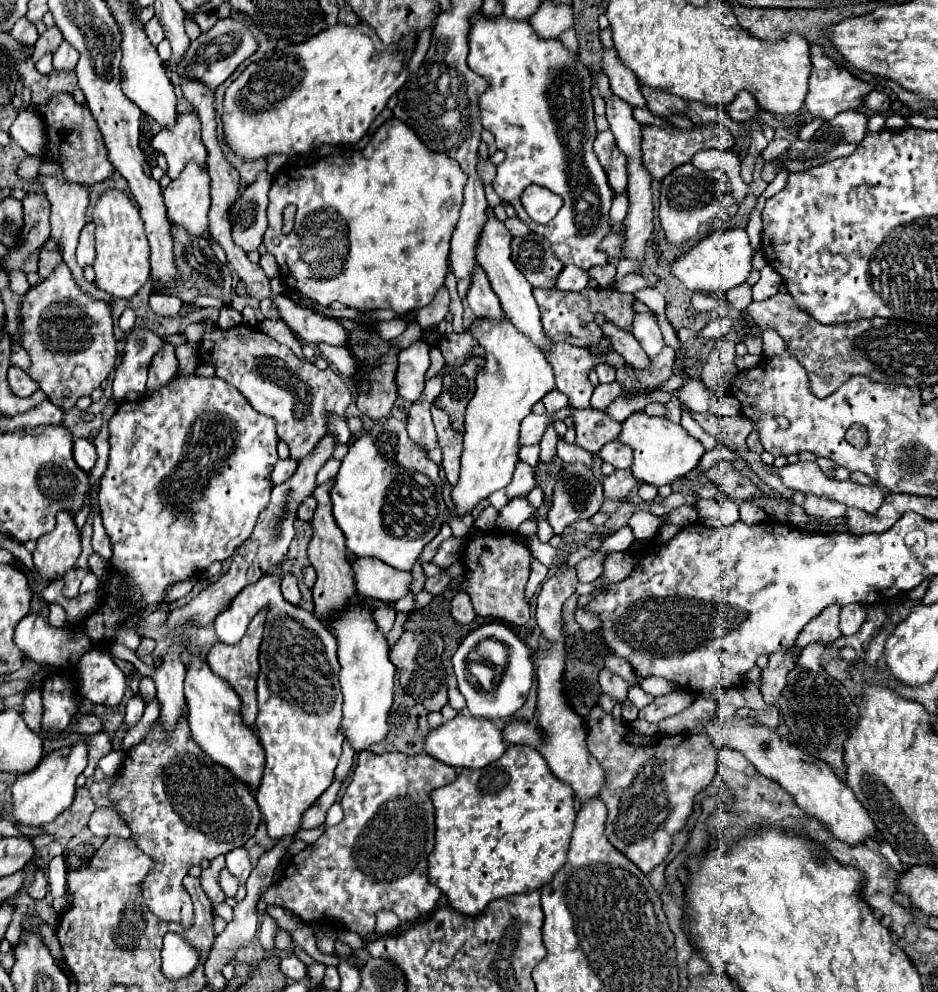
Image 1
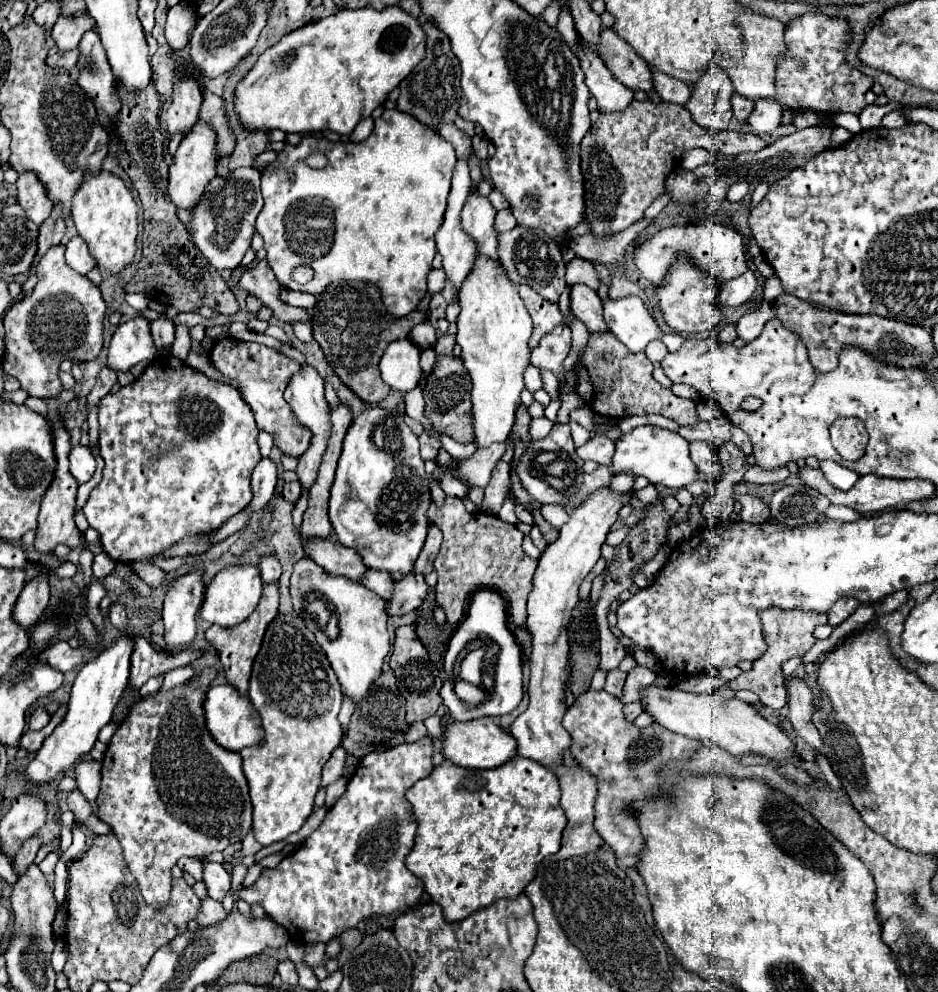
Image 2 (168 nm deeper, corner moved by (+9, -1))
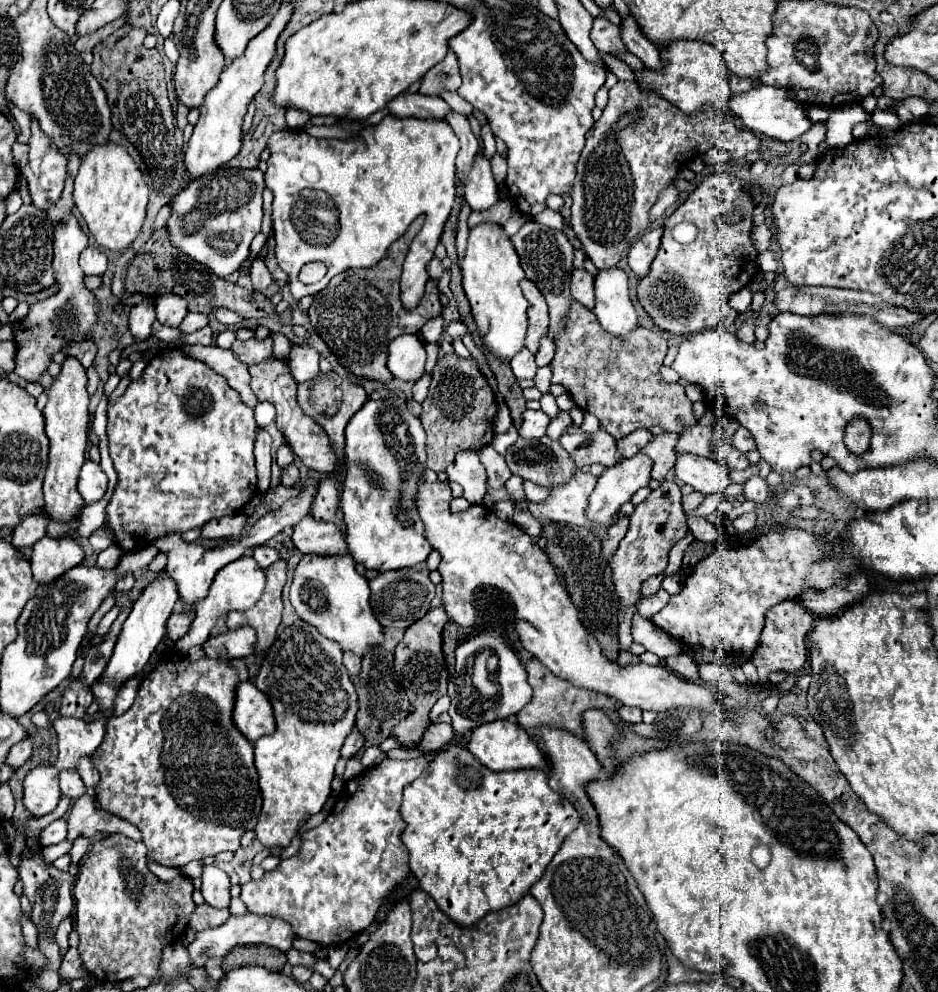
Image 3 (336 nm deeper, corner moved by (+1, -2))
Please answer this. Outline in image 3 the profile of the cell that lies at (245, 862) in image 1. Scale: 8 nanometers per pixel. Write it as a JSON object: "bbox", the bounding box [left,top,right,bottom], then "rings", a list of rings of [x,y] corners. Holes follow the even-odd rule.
{"bbox":[202,865,230,907],"rings":[[[206,865],[202,873],[202,895],[212,907],[230,905],[230,877],[216,865]]]}

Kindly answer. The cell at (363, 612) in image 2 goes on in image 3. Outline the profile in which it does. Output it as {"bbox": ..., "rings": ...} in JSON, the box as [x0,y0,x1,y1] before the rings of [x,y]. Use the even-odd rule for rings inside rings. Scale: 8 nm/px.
{"bbox":[290,555,384,657],"rings":[[[304,555],[304,559],[298,563],[294,577],[292,577],[290,601],[296,613],[300,615],[300,619],[314,625],[324,637],[336,641],[344,653],[350,651],[358,657],[364,657],[368,651],[384,643],[384,627],[376,619],[372,605],[370,605],[368,581],[356,573],[356,561],[352,559],[352,555],[344,555],[340,559],[320,559],[314,555]],[[304,587],[320,589],[328,603],[328,609],[312,611],[308,603],[302,599]],[[348,619],[350,619],[350,625],[336,625],[338,621],[348,621]]]}

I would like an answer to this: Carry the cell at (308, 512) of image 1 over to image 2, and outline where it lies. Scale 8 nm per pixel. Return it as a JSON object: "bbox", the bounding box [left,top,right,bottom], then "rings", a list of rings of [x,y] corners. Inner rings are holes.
{"bbox":[282,482,300,504],"rings":[[[286,482],[284,486],[282,486],[282,496],[284,498],[288,498],[288,502],[292,502],[292,504],[296,504],[298,502],[298,498],[300,498],[300,482]]]}

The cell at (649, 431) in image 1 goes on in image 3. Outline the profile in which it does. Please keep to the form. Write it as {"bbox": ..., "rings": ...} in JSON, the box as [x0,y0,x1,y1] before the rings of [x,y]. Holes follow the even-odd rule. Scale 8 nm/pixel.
{"bbox":[674,453,730,495],"rings":[[[676,453],[674,475],[704,495],[722,493],[730,485],[730,475],[724,465],[716,459],[696,457],[692,453]]]}

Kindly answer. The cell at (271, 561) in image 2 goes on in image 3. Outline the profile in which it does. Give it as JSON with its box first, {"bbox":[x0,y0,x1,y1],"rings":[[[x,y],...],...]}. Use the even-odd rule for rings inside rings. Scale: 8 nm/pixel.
{"bbox":[252,545,280,569],"rings":[[[260,545],[260,547],[254,549],[254,555],[252,555],[252,557],[256,559],[256,563],[258,563],[262,569],[268,569],[270,565],[274,565],[274,563],[280,559],[280,553],[278,553],[276,549],[272,549],[272,547]]]}

